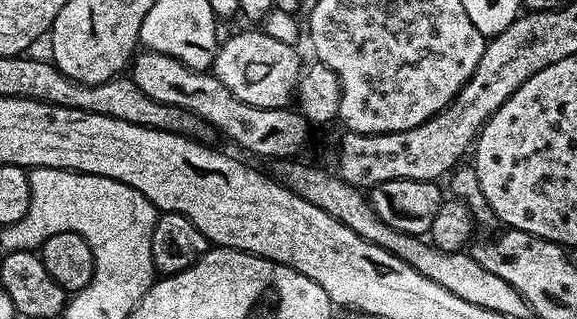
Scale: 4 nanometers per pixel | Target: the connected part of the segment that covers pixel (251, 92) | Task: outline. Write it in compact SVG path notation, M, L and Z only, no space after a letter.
M248 28L252 29L246 30L245 33L236 33L219 44L216 50L216 60L212 62L211 72L215 73L216 78L235 98L248 106L266 107L267 109L285 108L293 98L294 88L296 82L299 81L299 73L302 68L302 61L298 59L297 50L291 45L271 38L262 29Z

